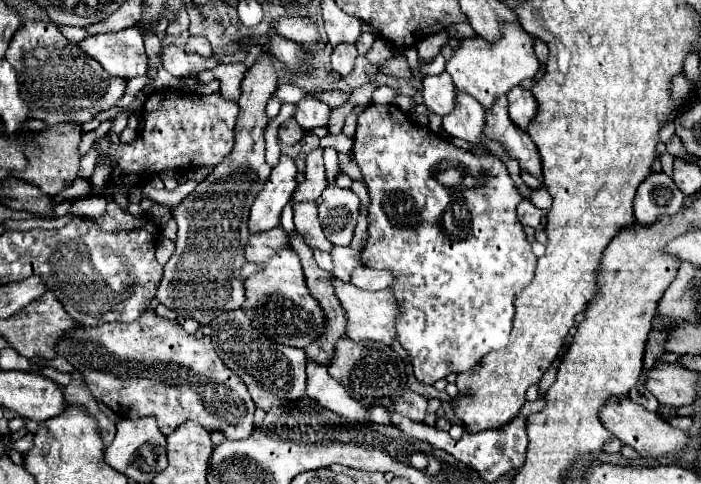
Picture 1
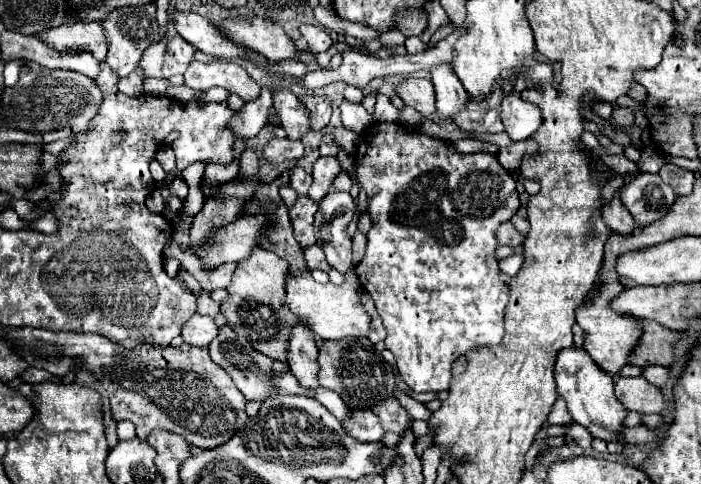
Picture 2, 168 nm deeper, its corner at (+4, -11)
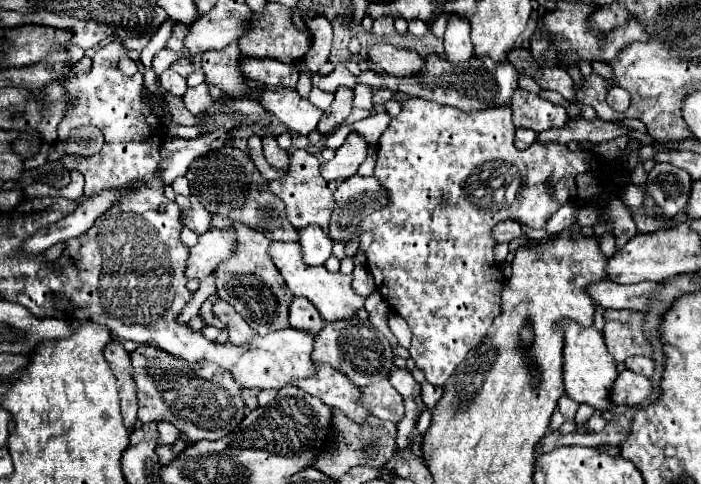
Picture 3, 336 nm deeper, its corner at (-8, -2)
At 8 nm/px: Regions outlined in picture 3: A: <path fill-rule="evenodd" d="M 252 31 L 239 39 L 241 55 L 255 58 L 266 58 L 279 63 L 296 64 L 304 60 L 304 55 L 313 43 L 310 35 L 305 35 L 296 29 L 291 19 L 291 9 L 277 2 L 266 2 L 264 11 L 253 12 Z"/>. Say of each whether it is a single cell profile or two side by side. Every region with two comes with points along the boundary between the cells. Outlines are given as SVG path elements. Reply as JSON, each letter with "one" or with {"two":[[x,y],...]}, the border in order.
{"A":"one"}

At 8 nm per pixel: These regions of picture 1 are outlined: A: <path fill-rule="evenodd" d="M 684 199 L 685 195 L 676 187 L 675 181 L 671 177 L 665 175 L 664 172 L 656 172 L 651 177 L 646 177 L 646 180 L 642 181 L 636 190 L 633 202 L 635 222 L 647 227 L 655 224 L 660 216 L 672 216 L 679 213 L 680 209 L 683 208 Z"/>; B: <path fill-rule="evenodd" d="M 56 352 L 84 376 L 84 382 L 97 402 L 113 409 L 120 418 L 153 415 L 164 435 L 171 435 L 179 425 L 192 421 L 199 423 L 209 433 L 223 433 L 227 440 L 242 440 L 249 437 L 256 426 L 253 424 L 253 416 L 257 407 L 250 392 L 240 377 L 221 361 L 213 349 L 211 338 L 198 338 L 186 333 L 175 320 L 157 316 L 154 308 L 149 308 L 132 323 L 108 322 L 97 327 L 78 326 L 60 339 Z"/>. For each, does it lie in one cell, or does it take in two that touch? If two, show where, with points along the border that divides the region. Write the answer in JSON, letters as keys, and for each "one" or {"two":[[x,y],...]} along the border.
{"A":"one","B":"one"}

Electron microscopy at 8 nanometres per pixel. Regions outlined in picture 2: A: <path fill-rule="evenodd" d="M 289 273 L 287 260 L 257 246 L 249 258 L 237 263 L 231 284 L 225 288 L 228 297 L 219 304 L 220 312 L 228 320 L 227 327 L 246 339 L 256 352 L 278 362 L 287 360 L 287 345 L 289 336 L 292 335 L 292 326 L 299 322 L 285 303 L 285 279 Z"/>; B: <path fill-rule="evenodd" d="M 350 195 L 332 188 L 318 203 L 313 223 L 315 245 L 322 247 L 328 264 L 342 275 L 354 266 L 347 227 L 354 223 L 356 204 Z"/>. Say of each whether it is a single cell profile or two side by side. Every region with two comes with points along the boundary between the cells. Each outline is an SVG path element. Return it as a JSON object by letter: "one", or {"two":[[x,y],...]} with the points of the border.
{"A":"one","B":"one"}

